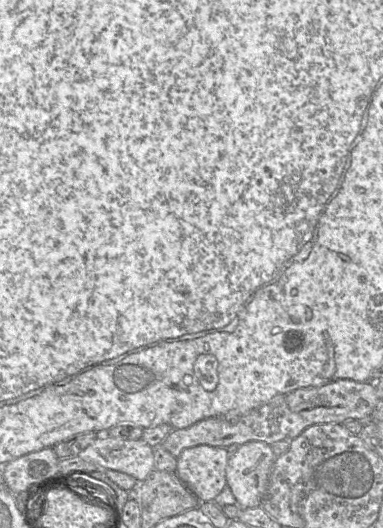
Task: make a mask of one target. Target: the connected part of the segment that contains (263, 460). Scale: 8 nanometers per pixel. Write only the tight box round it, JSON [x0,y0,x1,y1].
[226,441,275,508]

